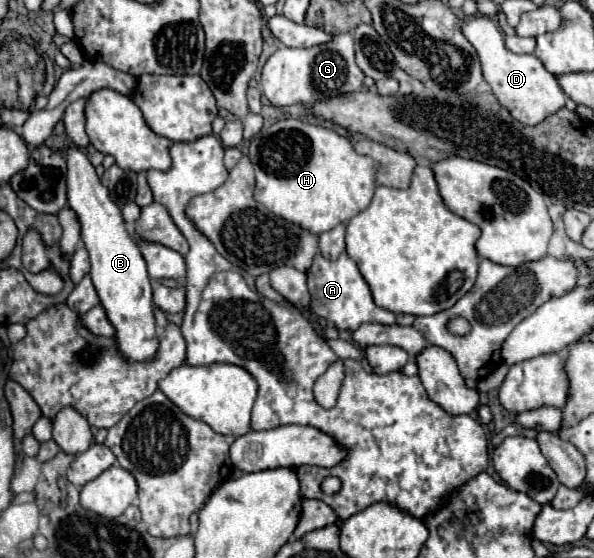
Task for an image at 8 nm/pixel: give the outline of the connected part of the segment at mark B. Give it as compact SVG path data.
M68 147L64 151L64 159L66 159L66 181L68 181L68 207L76 213L78 223L80 223L80 237L90 253L90 275L94 281L94 287L100 295L100 303L106 309L106 315L110 319L110 323L116 327L116 341L118 347L122 351L122 355L128 361L148 361L156 355L158 351L158 335L156 335L156 323L154 323L154 313L152 313L152 285L150 285L150 277L146 271L146 261L140 253L138 243L130 237L130 233L126 231L122 213L118 209L118 205L110 199L108 189L104 189L104 185L100 183L92 163L88 161L88 157L78 149L78 147Z

